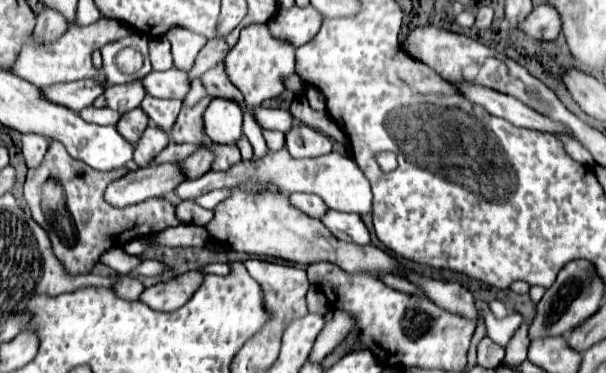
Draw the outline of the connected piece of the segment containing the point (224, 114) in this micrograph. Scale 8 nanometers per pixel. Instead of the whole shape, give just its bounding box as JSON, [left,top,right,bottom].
[203,98,243,144]

